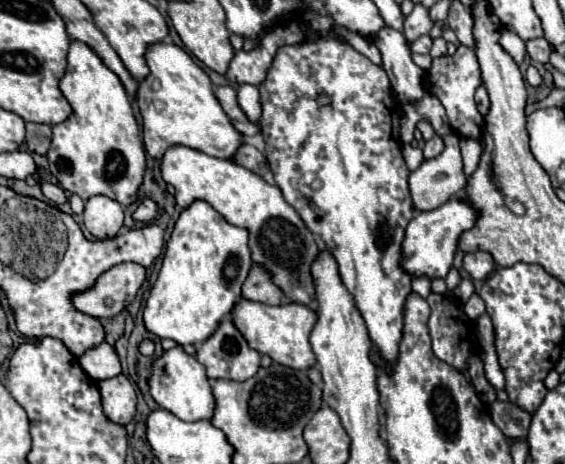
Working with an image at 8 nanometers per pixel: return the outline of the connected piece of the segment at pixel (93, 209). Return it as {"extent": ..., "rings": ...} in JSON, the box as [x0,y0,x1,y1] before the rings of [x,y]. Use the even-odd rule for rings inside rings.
{"extent":[82,195,124,239],"rings":[[[96,195],[86,201],[82,221],[94,237],[112,239],[122,227],[124,207],[106,195]]]}

